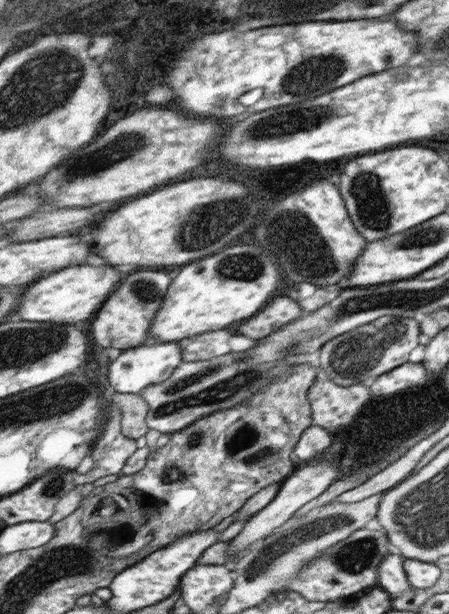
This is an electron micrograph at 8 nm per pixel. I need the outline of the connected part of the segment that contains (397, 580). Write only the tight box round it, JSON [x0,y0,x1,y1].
[376,554,411,598]

